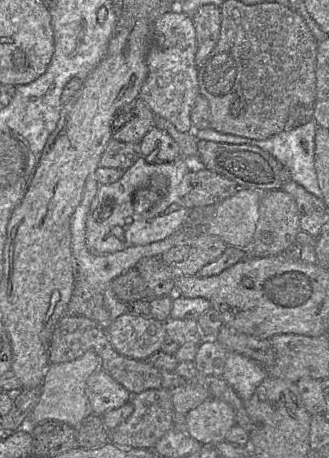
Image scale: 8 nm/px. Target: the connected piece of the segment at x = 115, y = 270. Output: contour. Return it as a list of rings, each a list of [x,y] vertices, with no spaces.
[[[95,173],[89,175],[85,183],[82,200],[76,207],[71,218],[70,230],[71,250],[75,262],[75,279],[77,272],[79,276],[84,277],[88,285],[90,285],[96,291],[103,293],[113,279],[131,268],[136,268],[138,262],[143,258],[161,256],[164,252],[170,250],[174,246],[174,236],[170,235],[167,238],[157,242],[146,245],[135,245],[108,254],[97,254],[96,252],[91,251],[88,248],[85,239],[86,217],[89,212],[91,202],[97,194],[99,186],[100,184],[95,177]]]

